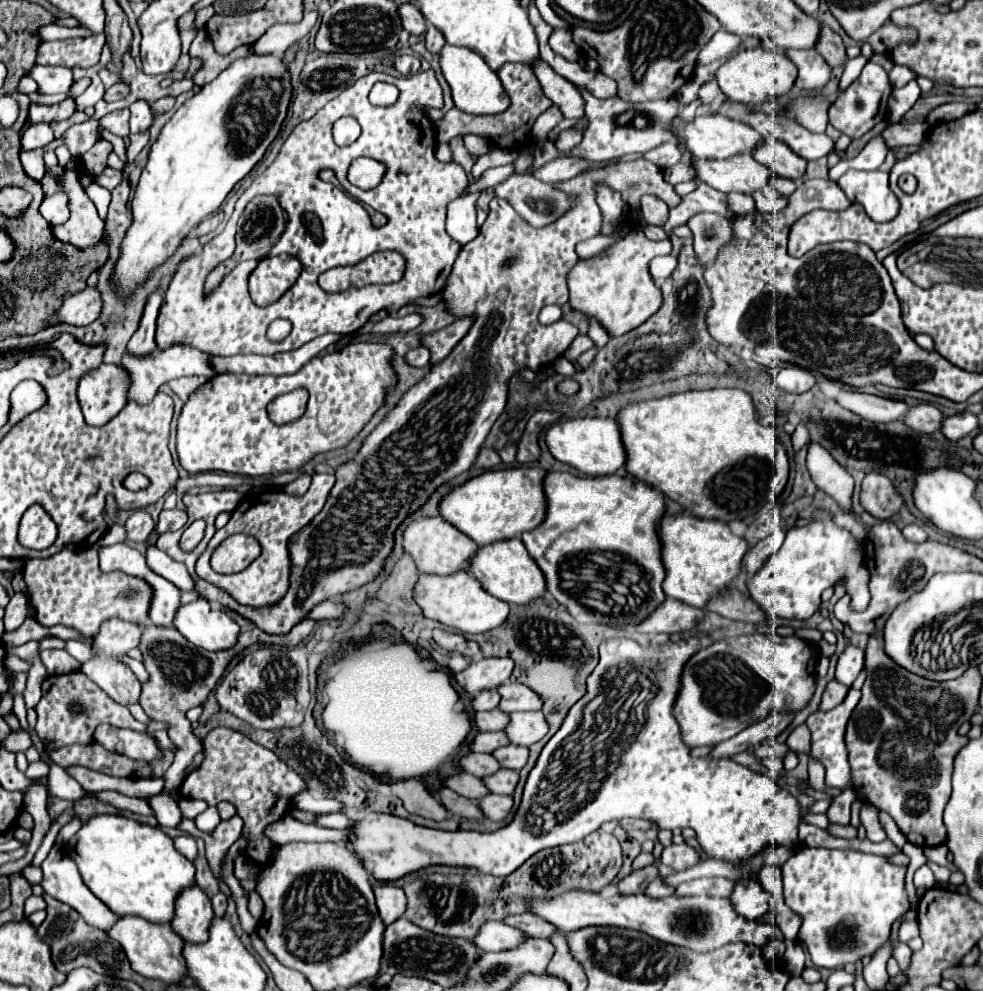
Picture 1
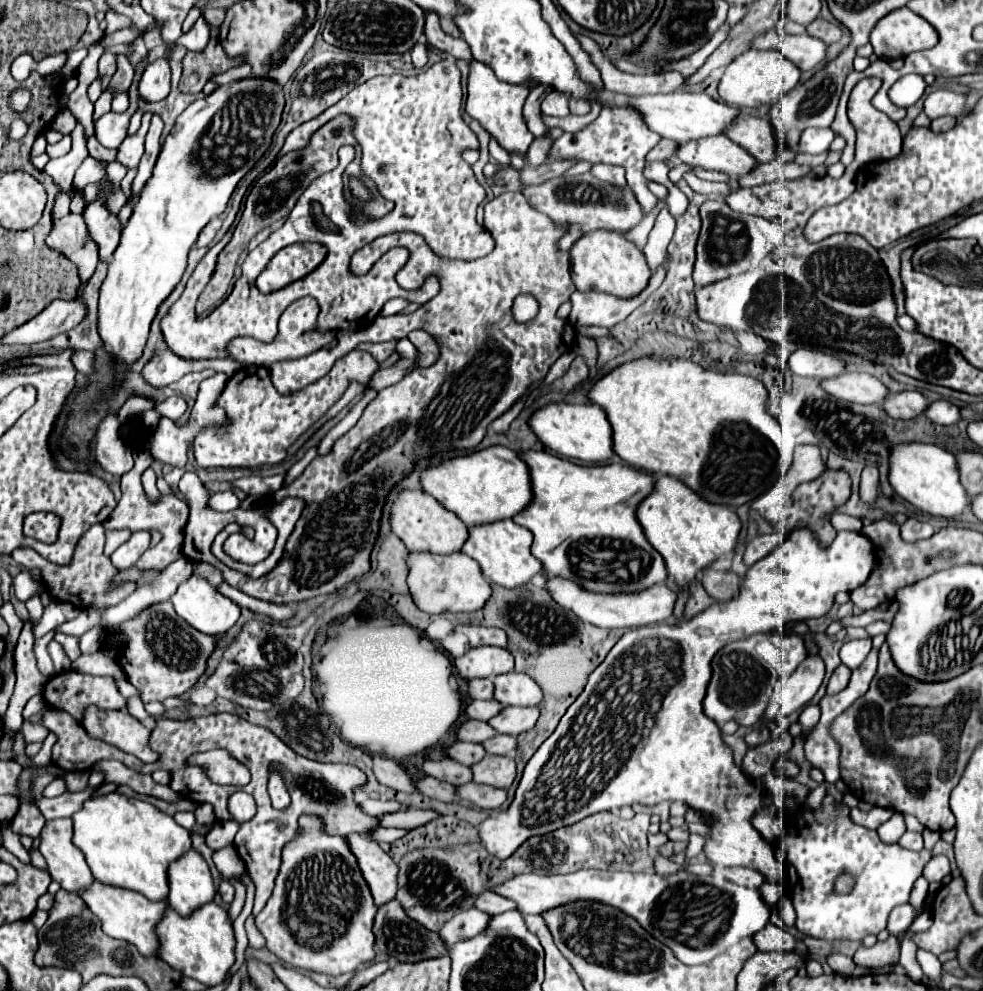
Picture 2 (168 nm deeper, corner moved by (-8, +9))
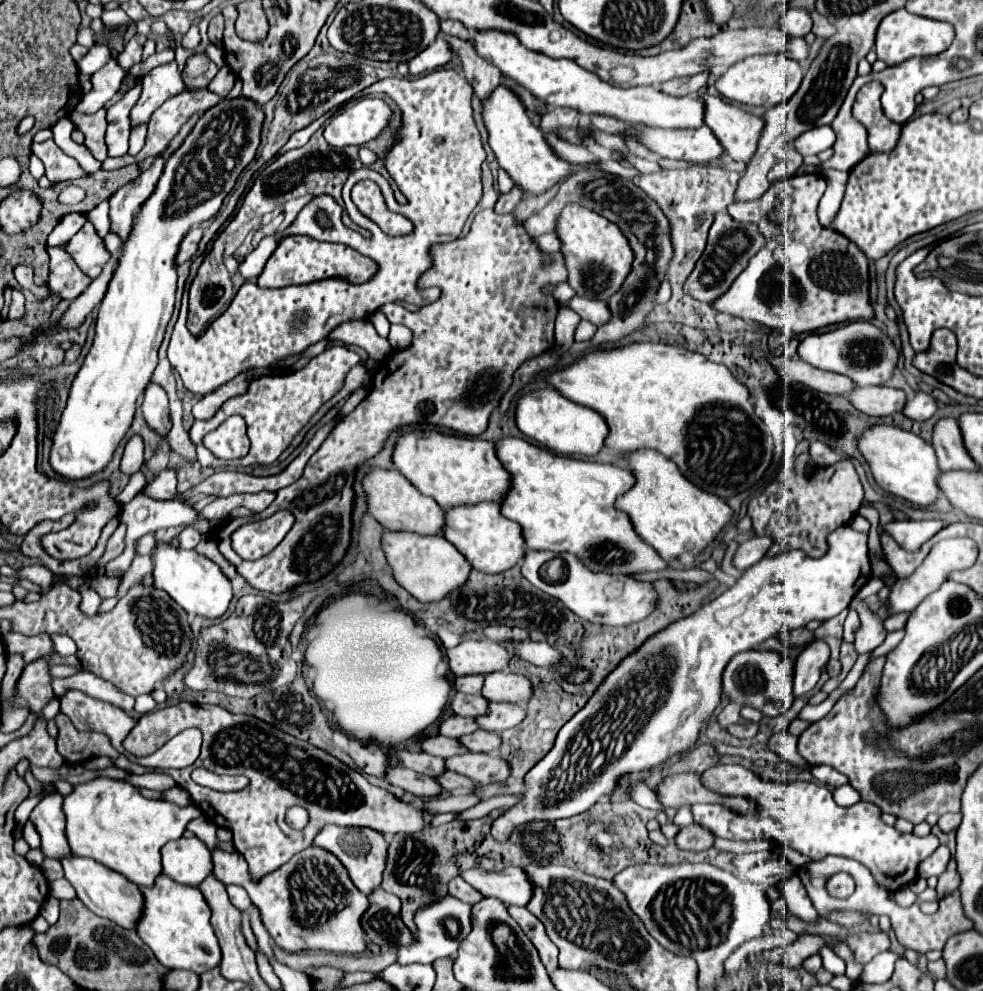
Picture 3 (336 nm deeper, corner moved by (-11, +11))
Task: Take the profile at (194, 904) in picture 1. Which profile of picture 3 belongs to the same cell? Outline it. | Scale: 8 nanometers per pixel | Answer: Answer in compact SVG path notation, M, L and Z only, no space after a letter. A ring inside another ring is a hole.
M182 836L162 848L162 872L180 884L198 886L212 872L212 854L196 836Z

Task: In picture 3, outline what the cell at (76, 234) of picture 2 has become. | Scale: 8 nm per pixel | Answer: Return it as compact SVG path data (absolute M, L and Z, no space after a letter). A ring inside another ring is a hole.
M64 246L50 248L48 254L50 254L50 276L48 276L50 292L62 300L78 298L92 280L84 272L80 272L74 260L64 252Z

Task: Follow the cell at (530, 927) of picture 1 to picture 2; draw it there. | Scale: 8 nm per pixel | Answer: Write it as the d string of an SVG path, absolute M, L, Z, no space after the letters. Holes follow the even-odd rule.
M483 892L477 898L477 908L487 912L487 914L501 914L505 910L517 910L515 902L509 902L507 898L495 894L495 892Z

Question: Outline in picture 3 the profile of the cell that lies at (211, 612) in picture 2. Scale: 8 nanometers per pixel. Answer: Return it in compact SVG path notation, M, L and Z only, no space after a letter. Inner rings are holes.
M156 542L152 550L154 586L166 590L186 612L206 618L220 618L232 600L232 584L210 558L196 550L184 550L170 542Z

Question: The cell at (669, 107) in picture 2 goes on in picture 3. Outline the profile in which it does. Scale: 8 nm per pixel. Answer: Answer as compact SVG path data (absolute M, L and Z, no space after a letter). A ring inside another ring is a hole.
M476 32L476 52L500 68L500 72L512 80L516 80L520 86L524 86L528 92L532 92L538 100L542 100L548 106L562 106L562 108L574 108L580 114L602 114L602 116L614 116L618 120L624 120L628 124L646 124L656 128L700 128L704 124L704 104L700 98L674 98L668 94L662 94L654 86L634 86L634 88L616 88L604 80L600 80L596 74L580 68L574 60L554 60L548 56L542 56L540 52L532 52L524 48L516 36L506 32Z

